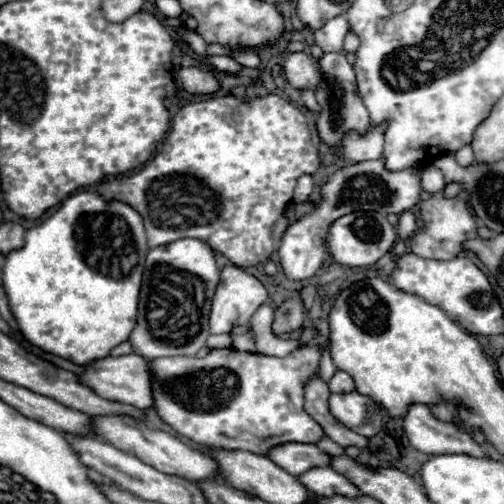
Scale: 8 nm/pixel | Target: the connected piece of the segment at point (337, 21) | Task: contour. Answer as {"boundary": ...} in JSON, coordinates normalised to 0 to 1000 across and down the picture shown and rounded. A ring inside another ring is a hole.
{"boundary":[[[667,32],[655,44],[647,44],[635,60],[623,63],[623,83],[643,103],[679,103],[683,71],[690,67],[690,40],[683,32]]]}

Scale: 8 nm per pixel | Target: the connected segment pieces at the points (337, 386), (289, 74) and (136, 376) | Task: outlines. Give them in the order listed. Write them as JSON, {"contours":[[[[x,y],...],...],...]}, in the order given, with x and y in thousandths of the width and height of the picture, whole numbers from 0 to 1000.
{"contours":[[[[667,738],[659,746],[659,754],[651,758],[651,766],[655,766],[655,778],[663,778],[663,782],[671,782],[671,778],[698,778],[702,774],[702,754],[687,738]]],[[[607,103],[567,107],[563,143],[567,143],[567,159],[587,179],[627,179],[627,171],[635,171],[639,147],[635,147],[631,123]]],[[[254,702],[254,706],[234,706],[234,710],[210,706],[210,710],[190,714],[187,722],[171,726],[171,738],[155,750],[202,790],[262,802],[278,813],[306,810],[302,806],[302,742],[294,742],[294,718],[286,710],[278,710],[274,702]]]]}

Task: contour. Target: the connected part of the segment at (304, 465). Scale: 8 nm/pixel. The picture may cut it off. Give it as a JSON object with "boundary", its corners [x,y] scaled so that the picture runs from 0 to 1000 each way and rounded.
{"boundary":[[[587,877],[540,889],[532,897],[532,909],[583,944],[595,944],[619,929],[655,925],[659,917],[659,905],[639,897],[627,881],[587,881]]]}

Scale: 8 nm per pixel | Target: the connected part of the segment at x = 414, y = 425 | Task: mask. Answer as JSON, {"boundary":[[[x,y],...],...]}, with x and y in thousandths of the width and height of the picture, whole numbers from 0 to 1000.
{"boundary":[[[845,802],[813,806],[802,825],[802,853],[813,881],[841,901],[937,901],[964,909],[968,897],[933,861],[893,837],[873,837]]]}

